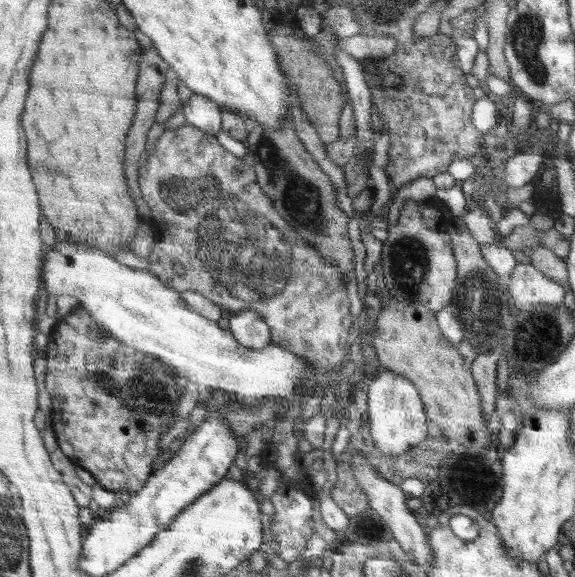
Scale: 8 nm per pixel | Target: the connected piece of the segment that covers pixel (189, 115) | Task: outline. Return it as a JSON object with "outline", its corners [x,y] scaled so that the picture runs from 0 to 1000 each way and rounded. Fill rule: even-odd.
{"outline":[[[336,163],[320,173],[315,192],[323,213],[376,236],[386,227],[386,191],[365,168]]]}

